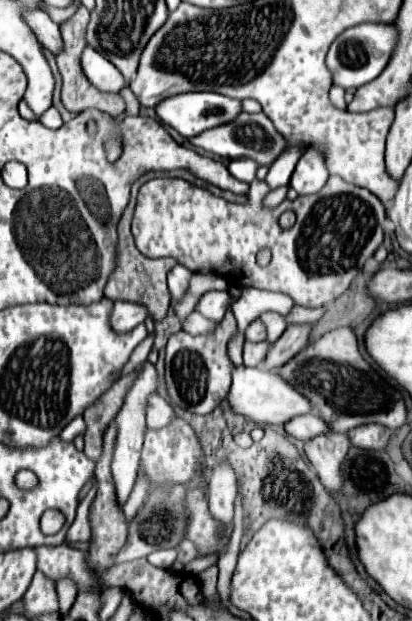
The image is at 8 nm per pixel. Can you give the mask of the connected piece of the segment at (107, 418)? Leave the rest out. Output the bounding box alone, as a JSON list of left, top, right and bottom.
[83,372,135,462]

